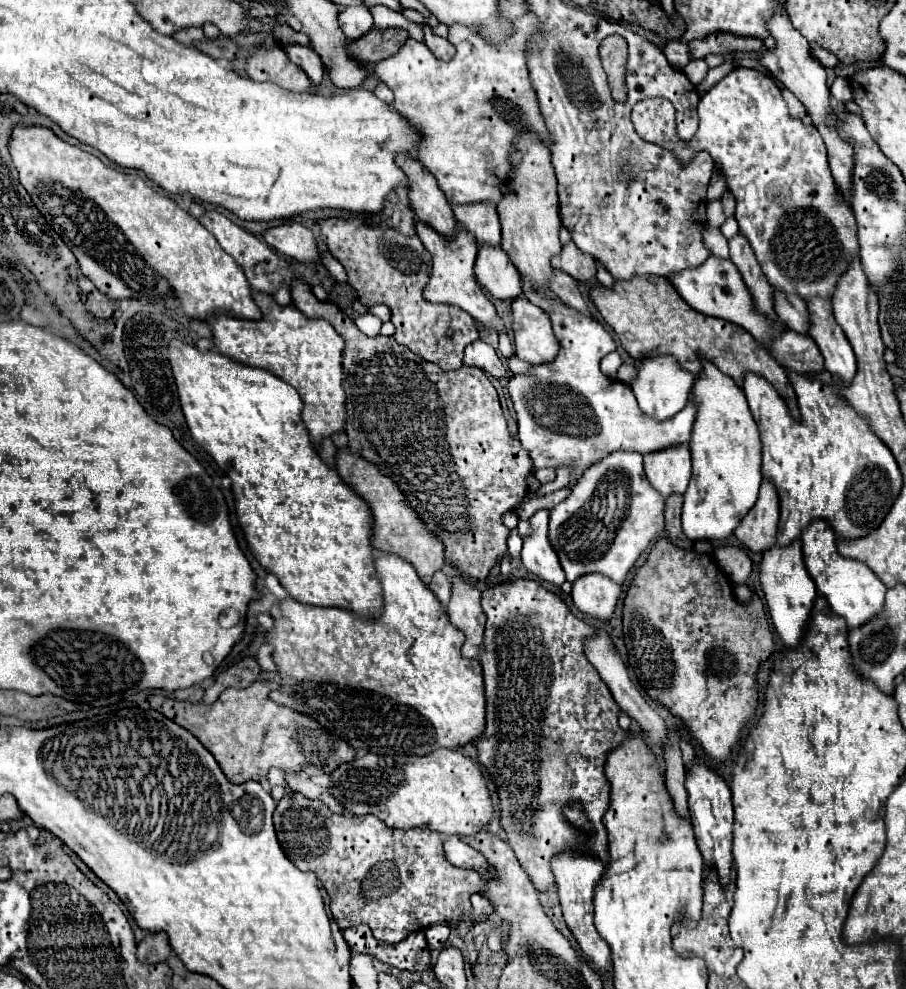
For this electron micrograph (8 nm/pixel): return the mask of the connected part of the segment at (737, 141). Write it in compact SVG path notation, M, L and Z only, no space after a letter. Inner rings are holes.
M736 68L714 88L710 88L698 104L698 118L700 124L696 136L685 143L676 138L674 106L664 98L642 100L632 110L636 132L648 142L656 142L660 146L666 146L668 150L674 150L680 160L690 160L692 154L698 150L710 152L728 184L728 190L736 198L734 216L738 220L740 232L750 242L762 266L762 272L768 278L770 286L774 286L774 290L796 294L804 302L810 302L810 298L814 296L830 302L836 282L858 256L858 228L852 208L840 198L834 186L826 148L818 130L814 130L812 124L808 126L802 120L792 118L778 86L768 76L750 68Z

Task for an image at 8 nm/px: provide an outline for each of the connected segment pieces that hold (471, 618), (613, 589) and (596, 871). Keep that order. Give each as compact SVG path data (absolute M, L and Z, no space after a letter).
M462 576L452 580L452 598L448 606L450 624L464 632L466 640L462 644L462 656L474 660L484 654L482 640L484 640L484 624L486 616L480 606L480 590L468 584Z
M586 574L586 578L580 578L580 582L572 586L572 600L582 614L598 620L610 620L620 592L622 588L606 576Z
M558 854L558 858L554 858L552 862L552 870L558 882L558 896L560 896L560 906L562 906L562 914L564 920L570 928L570 932L574 934L574 938L578 940L584 958L594 964L594 968L608 972L612 966L612 958L610 958L610 948L606 946L606 942L598 936L598 932L594 930L594 888L598 884L598 880L604 874L604 866L602 862L594 862L594 858L574 858L574 854Z

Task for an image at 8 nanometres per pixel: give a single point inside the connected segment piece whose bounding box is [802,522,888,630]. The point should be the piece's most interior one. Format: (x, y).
(852, 590)

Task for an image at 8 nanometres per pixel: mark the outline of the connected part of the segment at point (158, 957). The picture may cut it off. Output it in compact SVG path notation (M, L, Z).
M148 932L146 938L138 944L138 960L146 964L164 962L170 956L172 948L164 932Z

